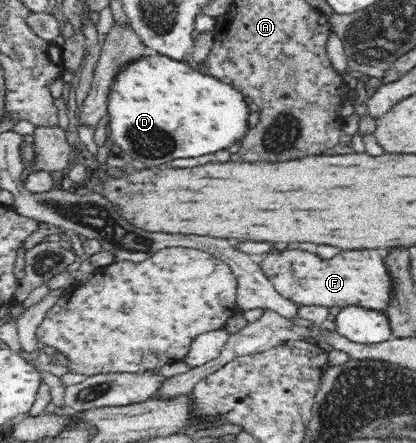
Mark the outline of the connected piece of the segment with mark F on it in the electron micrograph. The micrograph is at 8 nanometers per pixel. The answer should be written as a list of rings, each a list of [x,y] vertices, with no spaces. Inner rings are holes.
[[[282,248],[270,252],[258,265],[273,283],[277,293],[301,306],[361,306],[367,310],[385,312],[393,296],[391,281],[383,250],[340,250],[333,258],[324,259],[313,251],[301,248]]]

